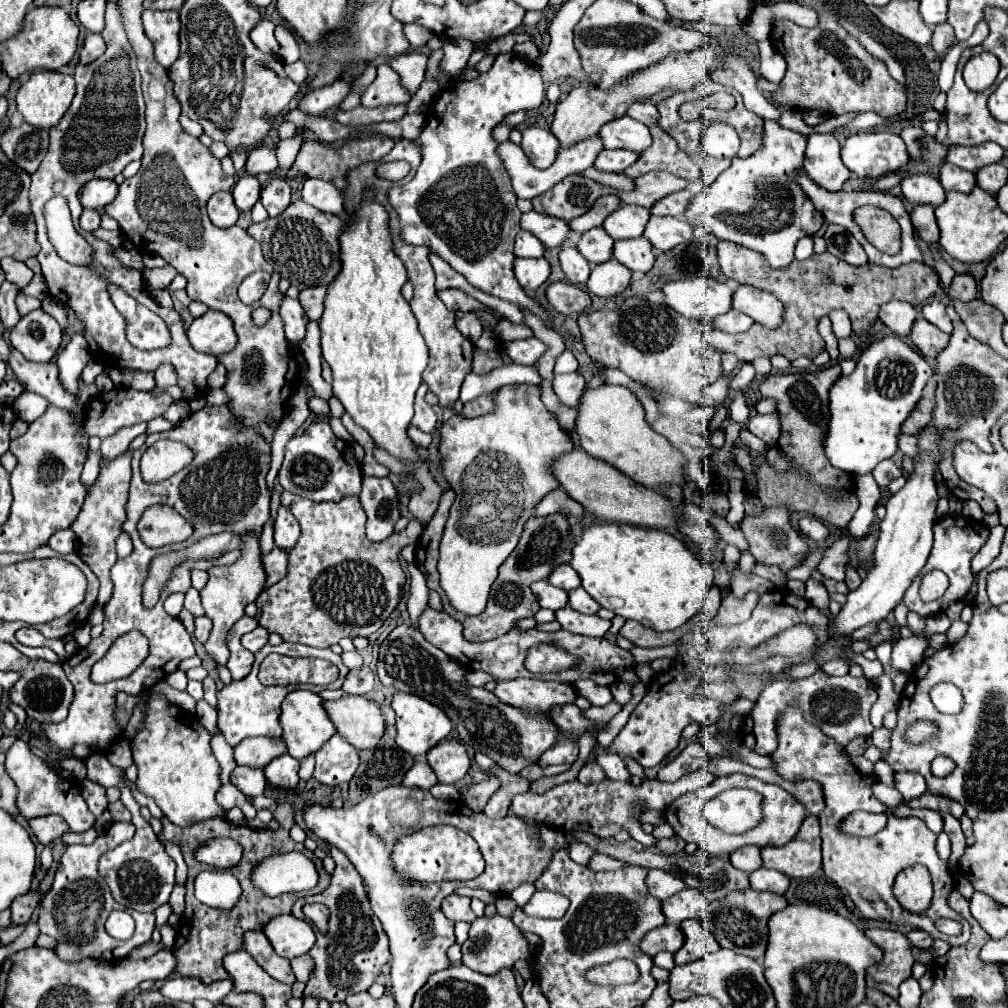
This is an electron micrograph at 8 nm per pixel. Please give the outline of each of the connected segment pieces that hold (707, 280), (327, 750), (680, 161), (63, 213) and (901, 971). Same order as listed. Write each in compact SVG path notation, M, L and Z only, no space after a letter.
M694 277L664 285L666 305L684 317L710 321L732 307L732 289L714 277Z
M334 735L328 743L324 743L316 753L316 769L314 777L324 785L342 785L352 779L358 769L358 751L342 737Z
M658 125L650 129L652 145L638 157L634 165L640 165L640 175L648 171L668 171L688 181L700 177L700 169L690 155L679 149L677 142L664 133Z
M56 195L44 205L44 219L48 229L48 239L52 241L60 257L68 259L70 263L88 263L92 249L74 229L70 219L70 209L64 197Z
M868 929L866 937L884 949L880 965L868 969L868 987L880 989L882 993L898 999L898 987L912 975L912 945L900 931L890 929Z

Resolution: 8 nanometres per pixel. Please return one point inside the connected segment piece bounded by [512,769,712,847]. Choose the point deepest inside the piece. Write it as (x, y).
(603, 808)

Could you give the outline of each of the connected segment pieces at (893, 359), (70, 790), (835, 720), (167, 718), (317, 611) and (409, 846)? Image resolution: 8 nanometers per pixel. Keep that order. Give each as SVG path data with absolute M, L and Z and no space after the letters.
M884 337L870 343L858 357L852 375L840 377L830 389L830 423L824 439L824 451L830 463L854 475L872 473L872 469L892 457L898 449L902 423L922 397L922 389L932 377L928 361L900 337Z
M16 739L14 745L8 749L6 753L6 771L8 775L12 775L12 781L18 787L18 795L16 795L16 807L20 811L20 817L30 821L34 817L44 817L50 813L60 815L70 831L74 833L82 833L88 831L90 827L94 827L94 815L90 813L86 801L80 797L78 793L78 783L76 781L68 781L62 779L60 775L56 775L48 763L44 763L40 757L32 755L28 751L28 743L22 739Z
M818 669L814 675L804 677L804 679L776 679L764 687L760 693L756 705L750 711L750 719L756 727L756 753L760 755L770 755L778 747L778 737L776 737L776 719L780 717L780 711L786 705L798 705L804 711L804 717L810 719L810 723L816 723L824 735L836 739L836 743L842 743L844 747L860 737L860 735L870 735L874 731L870 723L870 707L876 703L878 695L874 685L866 677L832 677L826 675L822 669Z
M158 699L148 703L144 727L132 739L134 763L138 765L136 789L152 797L166 819L178 827L190 827L194 823L226 815L226 809L216 801L222 781L220 765L212 753L210 741L212 735L196 715Z
M282 491L282 507L290 509L292 515L298 519L302 535L296 547L288 551L286 577L264 589L256 599L256 605L260 609L260 625L270 633L282 635L282 639L288 643L302 643L310 647L332 647L342 637L354 639L370 637L372 633L376 633L402 599L402 587L406 579L398 559L400 549L408 543L418 541L422 525L418 521L410 521L402 533L394 533L388 541L374 543L364 533L364 509L356 495L346 495L340 501L316 503L310 499L302 499L294 493Z
M436 825L424 827L410 835L404 835L396 841L392 851L392 861L396 873L400 877L418 881L418 883L432 883L432 881L468 881L478 877L484 871L484 859L480 855L478 843L464 831L454 829L450 825Z

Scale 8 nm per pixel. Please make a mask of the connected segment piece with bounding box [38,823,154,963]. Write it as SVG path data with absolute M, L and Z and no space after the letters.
M114 823L106 831L104 837L98 837L92 845L70 845L66 853L62 855L52 889L44 895L40 909L38 909L38 927L40 933L50 935L56 941L56 947L52 949L60 959L66 963L80 963L84 959L106 959L106 961L120 961L124 959L134 947L148 943L154 929L154 913L138 913L130 911L136 919L136 933L130 941L118 941L112 939L104 931L104 923L108 915L120 907L108 891L108 885L104 879L100 879L96 871L96 863L102 853L108 849L132 839L134 825L132 823Z

